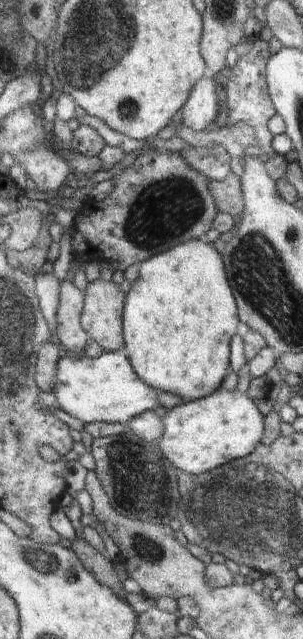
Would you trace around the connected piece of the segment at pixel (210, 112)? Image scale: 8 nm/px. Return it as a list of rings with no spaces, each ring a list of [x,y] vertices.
[[[215,76],[202,77],[198,85],[194,85],[193,92],[190,93],[189,100],[182,107],[180,120],[183,125],[197,132],[204,130],[208,123],[212,123],[219,115],[220,99],[216,93]]]

